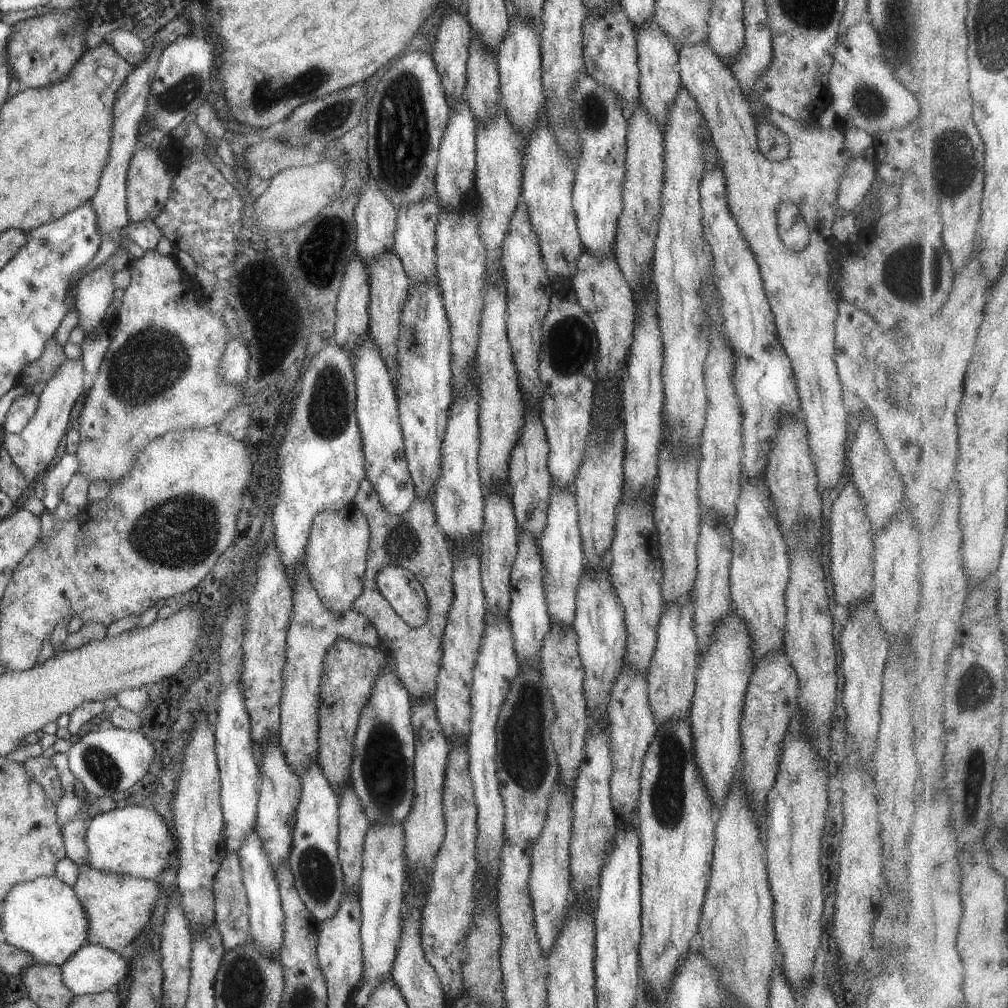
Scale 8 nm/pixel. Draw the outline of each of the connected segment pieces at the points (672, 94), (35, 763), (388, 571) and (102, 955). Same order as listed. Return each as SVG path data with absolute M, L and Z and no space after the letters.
M651 16L636 34L636 65L638 68L638 100L639 104L654 118L659 126L663 127L668 105L675 100L681 86L678 71L678 52L661 30L661 27Z
M39 755L26 759L22 763L19 762L19 764L22 764L28 776L42 788L42 792L46 798L56 806L62 797L63 789L58 772L50 759Z
M393 565L383 567L374 576L374 584L401 621L412 629L425 624L428 600L421 584L407 569Z
M87 942L60 964L63 984L74 995L97 994L115 990L129 968L111 949Z

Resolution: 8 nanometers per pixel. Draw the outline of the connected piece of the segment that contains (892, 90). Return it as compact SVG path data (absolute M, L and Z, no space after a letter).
M866 20L849 27L844 40L834 48L833 62L828 72L829 106L834 110L836 126L841 132L859 129L873 137L874 142L890 131L899 131L917 116L918 100L914 93L905 88L894 74L887 61L882 57L882 44L877 31Z

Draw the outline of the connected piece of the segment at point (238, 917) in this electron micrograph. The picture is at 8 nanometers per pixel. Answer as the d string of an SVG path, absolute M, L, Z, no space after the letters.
M227 852L214 876L212 886L214 919L212 924L221 935L222 947L225 951L239 947L250 938L248 935L248 902L241 871L238 856L235 853Z

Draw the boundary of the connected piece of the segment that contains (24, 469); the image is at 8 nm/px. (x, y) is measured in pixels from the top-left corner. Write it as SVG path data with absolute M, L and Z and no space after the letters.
M79 356L75 360L67 358L61 362L57 366L57 370L53 372L53 376L44 382L43 389L38 396L37 408L35 408L33 416L29 418L29 422L25 424L23 431L4 434L2 448L9 453L13 464L21 470L21 474L30 484L33 484L41 474L43 475L49 462L54 460L57 444L72 422L69 412L73 408L73 403L86 392L88 378L83 372L81 360L82 358Z

